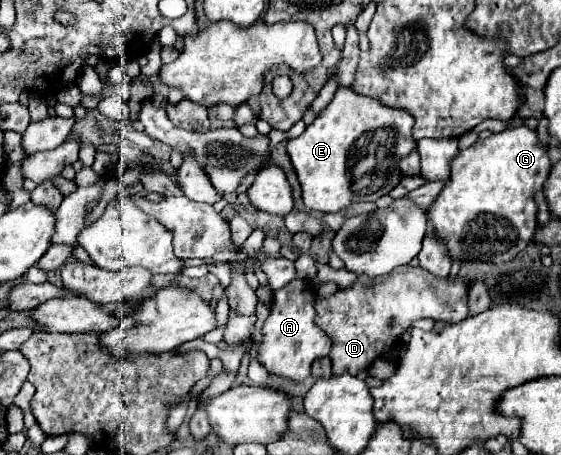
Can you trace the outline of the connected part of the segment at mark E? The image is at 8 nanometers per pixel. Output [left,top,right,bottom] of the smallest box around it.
[288,86,416,212]

